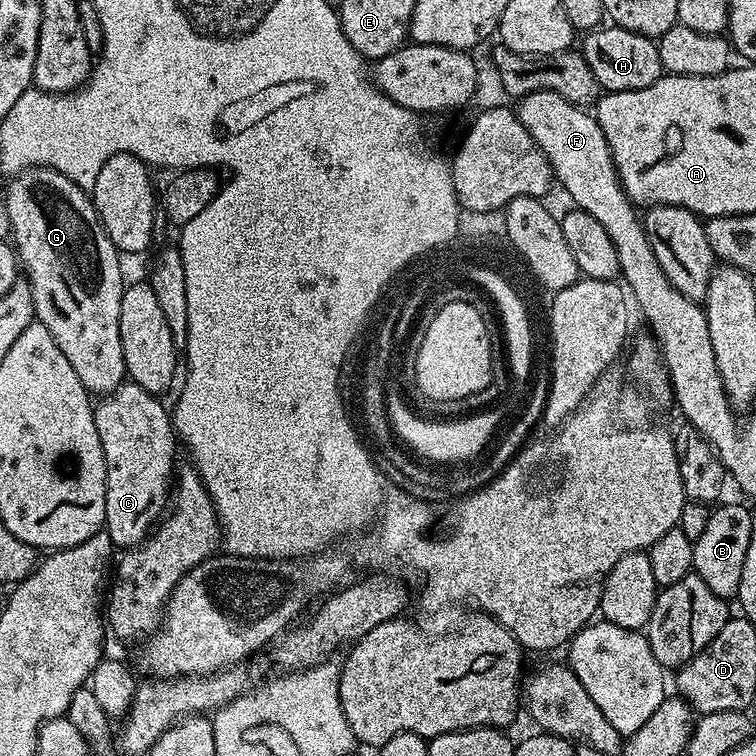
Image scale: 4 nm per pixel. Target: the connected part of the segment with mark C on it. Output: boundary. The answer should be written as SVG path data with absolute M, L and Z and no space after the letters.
M125 382L103 397L94 408L94 426L98 426L98 439L102 441L102 454L106 462L106 514L103 531L110 534L113 545L120 550L135 548L148 537L149 532L165 515L174 492L178 437L169 409L164 409L160 400L163 399L159 395L142 390L142 386Z

